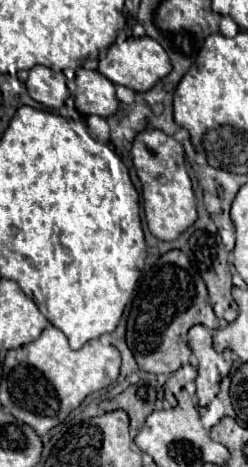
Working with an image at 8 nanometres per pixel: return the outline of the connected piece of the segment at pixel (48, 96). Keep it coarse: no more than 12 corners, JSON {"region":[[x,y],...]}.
{"region":[[45,66],[31,68],[29,96],[59,110],[69,98],[65,78]]}

